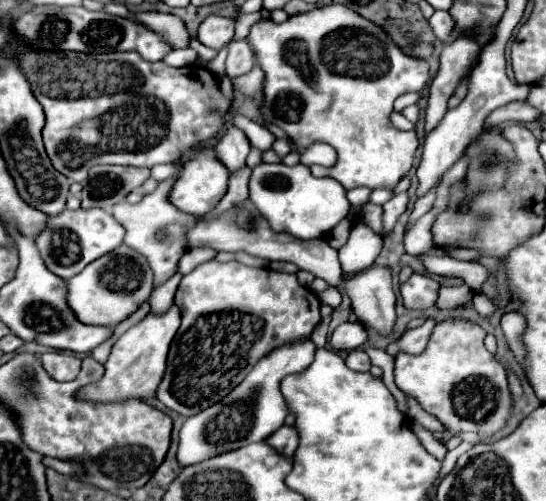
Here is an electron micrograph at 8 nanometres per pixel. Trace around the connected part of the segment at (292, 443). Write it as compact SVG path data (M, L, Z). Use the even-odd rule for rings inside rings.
M284 425L280 427L276 433L272 433L266 441L268 445L272 445L274 449L278 449L282 455L286 457L292 457L294 451L298 449L298 443L300 443L300 437L298 437L298 431L296 427L290 427L290 425Z

